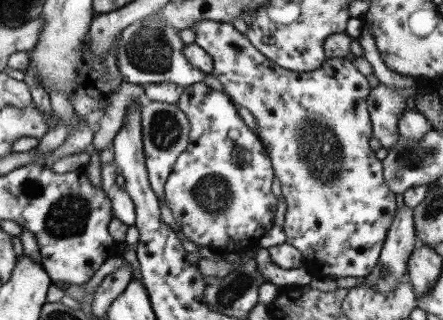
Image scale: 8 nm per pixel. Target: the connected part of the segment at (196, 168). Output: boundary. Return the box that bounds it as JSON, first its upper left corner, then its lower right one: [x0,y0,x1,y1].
[164,82,278,252]

